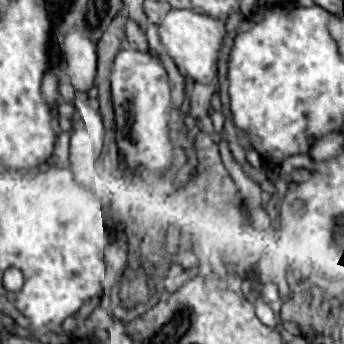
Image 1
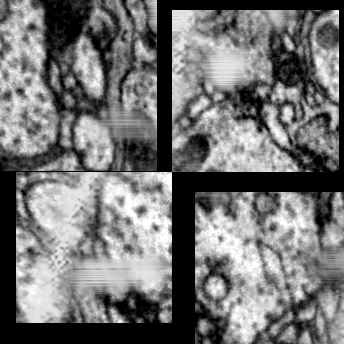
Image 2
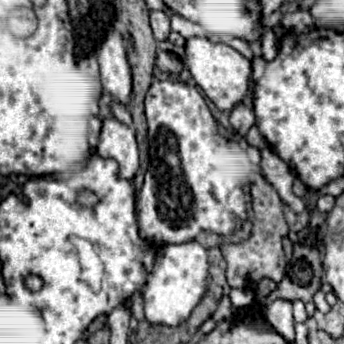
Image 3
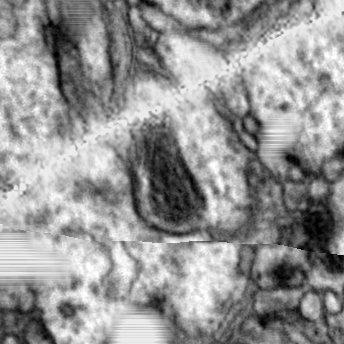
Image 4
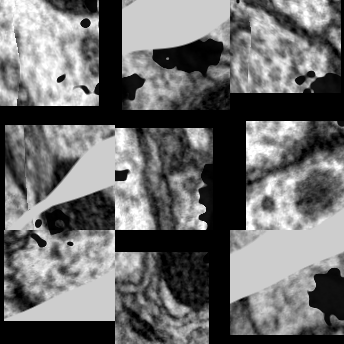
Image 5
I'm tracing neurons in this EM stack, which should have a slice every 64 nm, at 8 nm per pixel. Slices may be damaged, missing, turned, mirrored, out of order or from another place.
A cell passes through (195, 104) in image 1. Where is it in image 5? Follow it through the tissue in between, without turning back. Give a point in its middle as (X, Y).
(336, 36)

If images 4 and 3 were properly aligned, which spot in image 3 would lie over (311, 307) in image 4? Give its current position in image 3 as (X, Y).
(279, 314)

